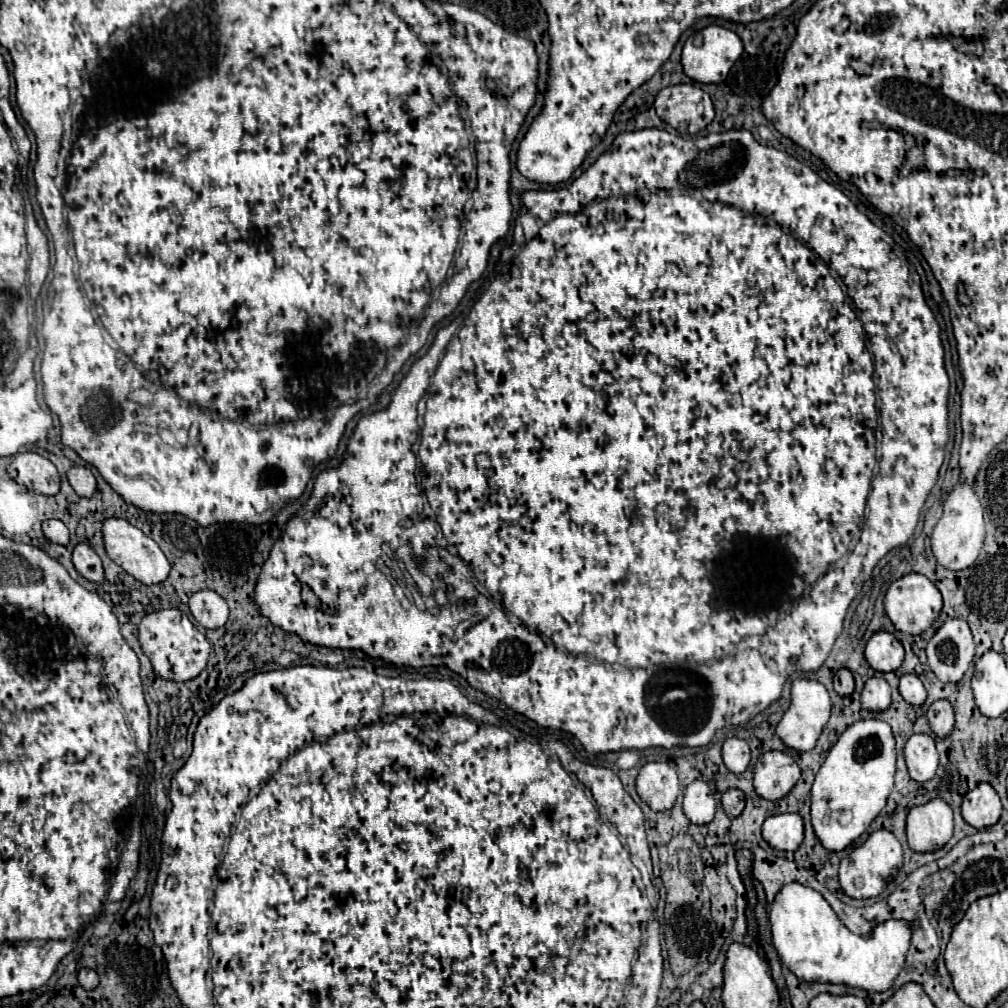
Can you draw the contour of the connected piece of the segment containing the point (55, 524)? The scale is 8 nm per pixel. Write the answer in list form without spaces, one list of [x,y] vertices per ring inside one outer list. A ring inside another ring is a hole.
[[[48,519],[42,523],[42,531],[44,531],[44,537],[50,539],[52,543],[58,543],[58,545],[68,545],[70,541],[70,535],[68,535],[68,529],[62,521],[58,519]]]

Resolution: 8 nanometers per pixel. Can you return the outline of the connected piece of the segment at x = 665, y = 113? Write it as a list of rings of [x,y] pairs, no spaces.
[[[694,83],[670,85],[662,89],[654,101],[656,115],[688,135],[696,135],[714,119],[714,105],[708,93]]]

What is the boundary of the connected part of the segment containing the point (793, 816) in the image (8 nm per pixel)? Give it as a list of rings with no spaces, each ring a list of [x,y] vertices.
[[[798,813],[770,815],[762,825],[762,837],[774,849],[794,851],[804,839],[804,821]]]

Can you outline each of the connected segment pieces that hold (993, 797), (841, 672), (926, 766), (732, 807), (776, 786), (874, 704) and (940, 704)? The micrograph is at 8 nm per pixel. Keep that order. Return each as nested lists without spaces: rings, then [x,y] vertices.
[[[980,783],[976,785],[976,789],[964,795],[962,817],[968,825],[976,829],[994,825],[1000,819],[1000,813],[1002,813],[1002,803],[990,783]]]
[[[838,669],[832,681],[834,681],[834,691],[840,695],[850,695],[854,691],[854,677],[848,669]]]
[[[912,735],[904,745],[906,765],[914,781],[930,781],[938,769],[938,753],[930,735]]]
[[[728,789],[722,795],[722,807],[728,817],[738,817],[744,809],[744,793],[740,789]]]
[[[764,751],[754,765],[754,789],[770,801],[784,797],[798,779],[798,763],[784,751]]]
[[[870,677],[862,689],[862,707],[868,711],[884,711],[890,707],[890,687],[882,677]]]
[[[938,699],[928,709],[928,723],[938,737],[946,737],[954,729],[954,709],[946,699]]]

